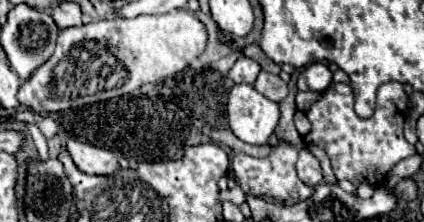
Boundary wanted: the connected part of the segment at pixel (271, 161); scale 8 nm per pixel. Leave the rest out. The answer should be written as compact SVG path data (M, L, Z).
M278 141L270 155L268 157L262 157L262 159L254 159L250 155L244 155L244 153L238 153L234 159L232 159L232 169L234 173L238 175L240 179L240 187L246 195L256 195L256 197L274 197L274 199L280 199L284 201L286 205L294 205L294 203L300 203L300 201L306 201L314 195L314 189L312 185L304 185L298 175L296 175L296 169L294 169L294 163L296 163L296 149L292 143L288 141Z

